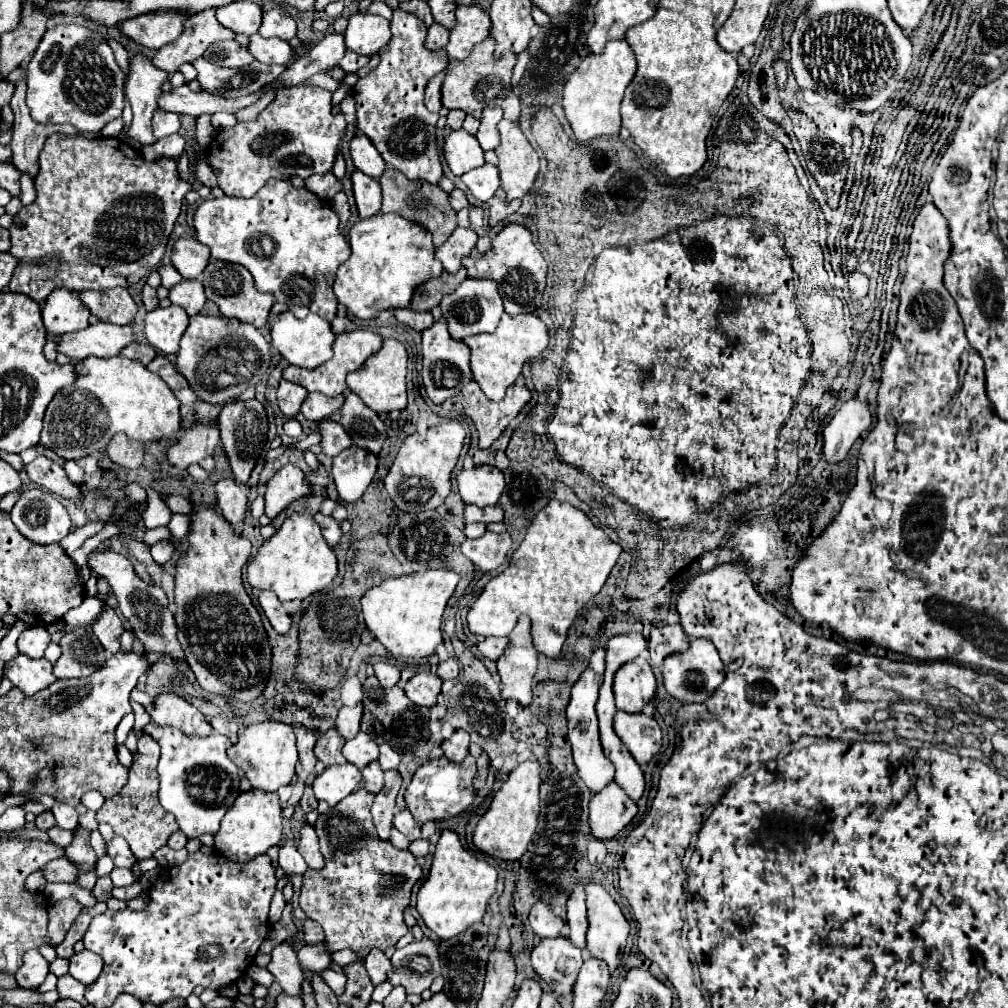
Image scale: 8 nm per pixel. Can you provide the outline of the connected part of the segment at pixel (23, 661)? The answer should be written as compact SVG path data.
M18 655L16 659L6 663L4 673L12 681L12 685L22 689L26 695L34 695L54 681L52 663L44 657L30 659L26 655Z

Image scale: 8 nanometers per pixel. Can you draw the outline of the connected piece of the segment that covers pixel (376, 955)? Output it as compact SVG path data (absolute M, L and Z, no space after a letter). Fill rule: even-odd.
M372 949L368 953L368 957L364 959L364 963L366 963L366 971L372 979L372 985L380 985L382 981L386 981L388 973L392 971L390 957L386 957L384 951L380 951L380 949Z

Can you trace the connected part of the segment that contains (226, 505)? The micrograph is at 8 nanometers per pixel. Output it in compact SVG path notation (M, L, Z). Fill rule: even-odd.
M224 479L216 483L216 493L218 493L218 507L220 507L222 517L234 529L240 529L246 517L246 509L248 509L246 487L232 479Z

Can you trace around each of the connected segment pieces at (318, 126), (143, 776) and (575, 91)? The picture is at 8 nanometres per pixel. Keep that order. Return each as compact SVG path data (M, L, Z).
M300 85L280 89L272 103L250 123L236 123L230 129L220 131L210 143L210 165L220 169L218 185L226 195L234 197L252 197L268 179L290 179L294 175L308 179L314 173L330 173L334 161L340 153L340 143L346 133L346 119L344 113L332 113L332 91L314 87L314 85Z
M150 735L138 737L138 751L132 755L132 765L128 769L128 781L112 799L106 799L102 809L96 813L98 823L108 823L116 835L124 837L138 861L154 855L156 849L168 843L168 835L178 831L176 819L164 811L158 803L158 773L156 763L160 757L160 747Z
M610 41L600 55L588 55L564 85L562 107L572 131L580 143L588 143L602 135L618 135L620 131L620 103L624 91L636 73L636 55L626 41Z

